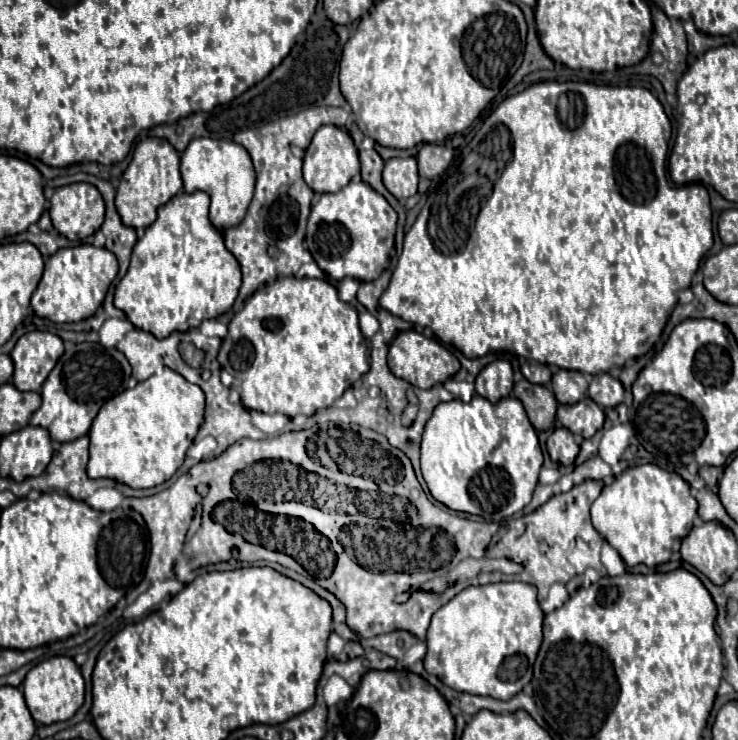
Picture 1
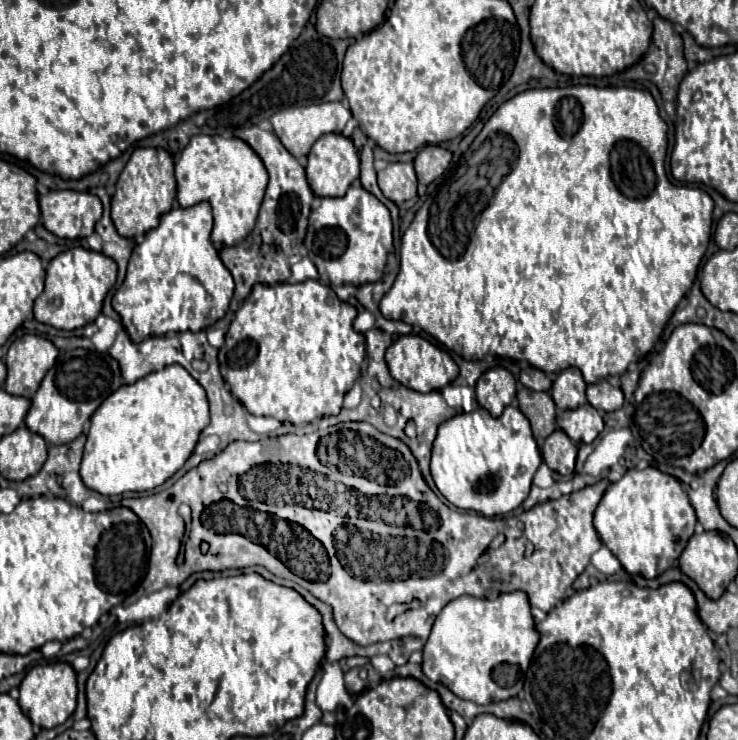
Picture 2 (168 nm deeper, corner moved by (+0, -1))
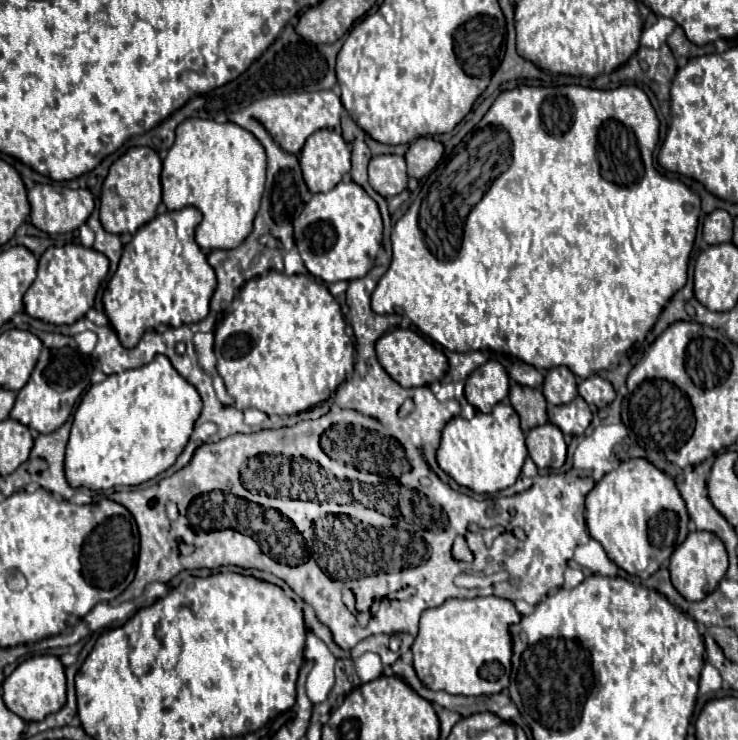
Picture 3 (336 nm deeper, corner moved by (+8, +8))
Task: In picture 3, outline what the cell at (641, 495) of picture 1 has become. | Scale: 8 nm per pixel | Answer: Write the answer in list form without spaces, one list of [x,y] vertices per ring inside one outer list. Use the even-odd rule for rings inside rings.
[[[629,459],[607,473],[599,483],[595,483],[593,491],[585,499],[585,521],[591,537],[603,545],[609,559],[615,561],[629,575],[637,575],[642,580],[653,575],[663,563],[667,563],[675,547],[681,545],[689,533],[687,507],[675,481],[647,459]]]

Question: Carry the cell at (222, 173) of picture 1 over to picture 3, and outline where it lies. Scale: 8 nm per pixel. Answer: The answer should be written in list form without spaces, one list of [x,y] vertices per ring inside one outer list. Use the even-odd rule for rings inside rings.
[[[187,119],[177,127],[177,137],[163,161],[161,185],[163,203],[169,211],[193,205],[203,213],[203,221],[195,231],[195,241],[207,253],[211,249],[233,249],[253,229],[253,219],[266,183],[266,153],[263,145],[243,127],[235,123],[215,123],[211,119]]]

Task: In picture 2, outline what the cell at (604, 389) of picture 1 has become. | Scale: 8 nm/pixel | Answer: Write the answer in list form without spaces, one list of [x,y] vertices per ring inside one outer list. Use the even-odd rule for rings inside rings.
[[[599,380],[587,386],[587,401],[599,412],[613,412],[623,406],[623,392],[607,380]]]

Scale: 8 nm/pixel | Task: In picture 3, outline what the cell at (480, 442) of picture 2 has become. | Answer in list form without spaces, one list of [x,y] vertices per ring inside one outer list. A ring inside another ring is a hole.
[[[497,403],[493,413],[475,413],[473,419],[453,417],[443,433],[437,449],[439,467],[461,487],[477,495],[491,495],[511,487],[527,457],[525,435],[519,427],[519,415],[509,403]]]

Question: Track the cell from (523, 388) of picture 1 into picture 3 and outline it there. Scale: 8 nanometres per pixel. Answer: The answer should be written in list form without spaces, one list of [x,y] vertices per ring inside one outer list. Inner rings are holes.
[[[511,383],[509,401],[511,401],[513,409],[519,413],[521,429],[525,433],[533,427],[547,423],[547,401],[545,401],[541,389]]]

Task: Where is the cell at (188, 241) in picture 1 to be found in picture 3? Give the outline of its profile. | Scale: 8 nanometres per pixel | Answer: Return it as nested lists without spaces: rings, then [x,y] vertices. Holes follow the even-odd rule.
[[[183,207],[177,211],[165,211],[157,215],[153,221],[143,225],[131,239],[129,245],[123,247],[121,263],[115,275],[111,277],[107,291],[103,293],[103,305],[105,313],[113,325],[113,329],[119,335],[119,341],[123,347],[131,349],[137,345],[141,335],[157,325],[169,325],[169,327],[181,327],[185,323],[197,323],[207,317],[209,303],[213,297],[213,291],[217,287],[217,277],[213,267],[209,267],[207,255],[203,249],[195,243],[195,229],[201,223],[203,215],[195,207]]]

